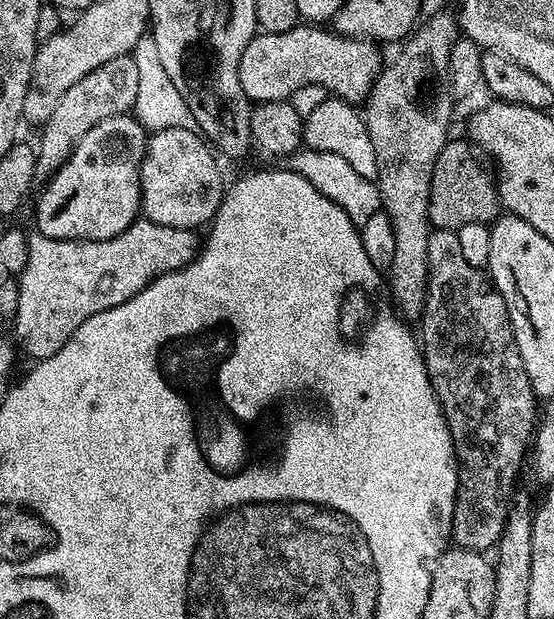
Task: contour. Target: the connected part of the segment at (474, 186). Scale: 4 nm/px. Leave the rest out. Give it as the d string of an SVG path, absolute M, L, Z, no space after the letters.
M450 138L435 161L429 194L429 222L443 231L456 231L472 223L492 224L502 214L494 176L480 163L478 152L464 138Z

